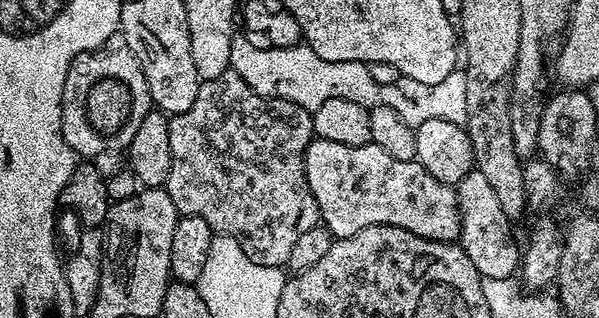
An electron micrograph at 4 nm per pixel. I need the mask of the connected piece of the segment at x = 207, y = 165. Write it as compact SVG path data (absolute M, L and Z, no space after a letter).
M229 71L203 82L190 111L169 116L168 126L170 127L172 166L170 167L166 192L168 192L169 199L172 200L173 207L177 209L175 212L186 217L206 219L206 223L210 223L213 234L238 239L238 243L246 251L246 255L250 259L254 259L254 263L277 267L287 266L294 243L298 243L298 238L306 235L306 231L317 228L320 221L320 208L310 189L304 166L304 152L308 149L308 144L314 140L312 113L300 105L290 105L287 101L272 100L258 95L237 73Z

